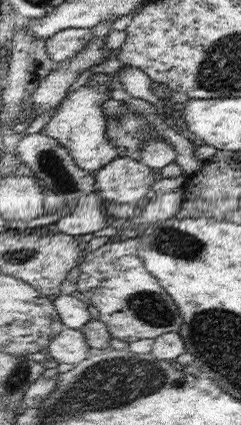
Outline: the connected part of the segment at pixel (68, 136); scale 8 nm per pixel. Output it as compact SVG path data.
M109 73L93 75L82 87L62 100L55 115L41 131L67 148L78 167L92 173L118 157L115 145L108 139L107 117L103 113L103 102L112 98L110 86L112 78Z

